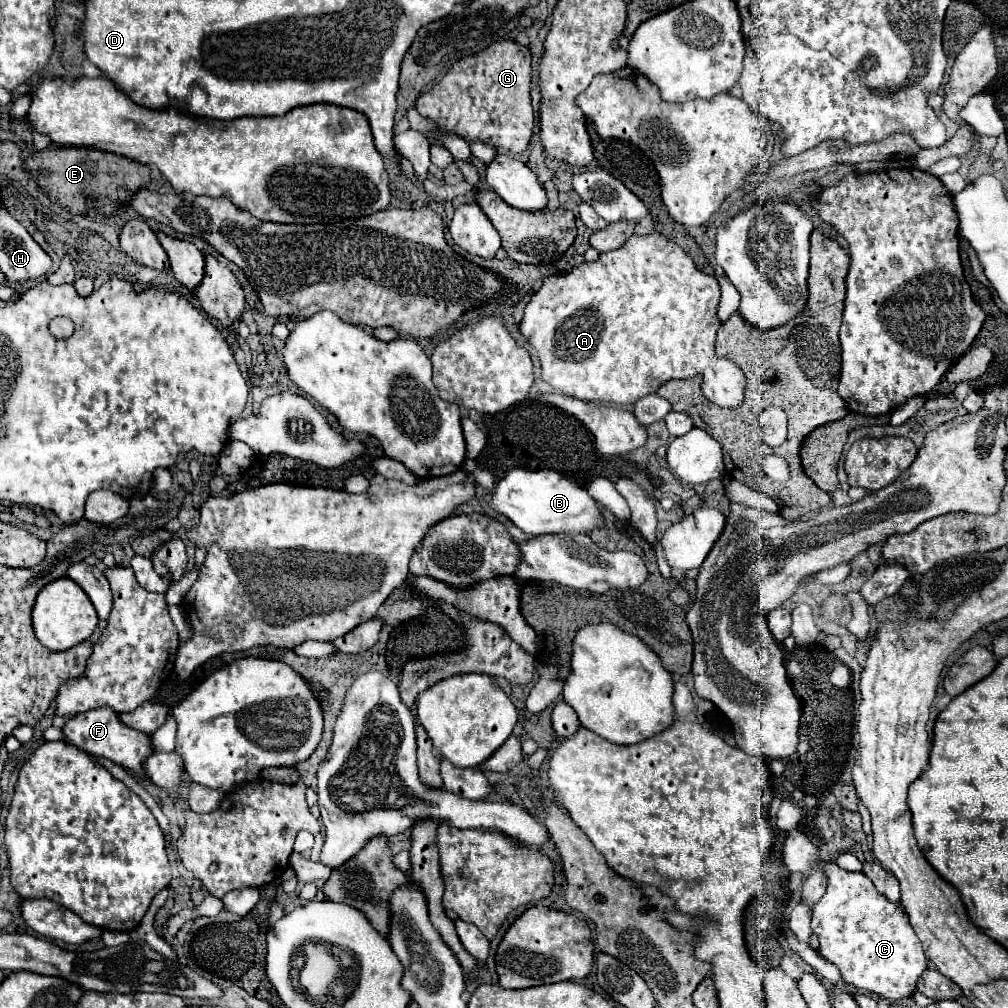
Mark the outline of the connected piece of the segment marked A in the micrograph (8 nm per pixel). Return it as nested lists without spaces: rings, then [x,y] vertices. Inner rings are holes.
[[[651,233],[645,237],[629,237],[627,243],[623,243],[619,249],[615,251],[607,251],[601,253],[597,261],[593,263],[581,263],[577,267],[573,267],[569,273],[565,273],[563,277],[545,277],[541,287],[533,293],[531,301],[525,307],[525,315],[519,323],[521,327],[521,335],[525,339],[531,341],[531,345],[535,347],[539,359],[541,359],[541,367],[543,367],[543,381],[547,381],[553,389],[563,391],[565,395],[571,395],[575,399],[583,399],[583,401],[605,401],[605,403],[615,403],[615,405],[633,405],[635,401],[639,401],[641,397],[649,395],[649,393],[657,393],[657,389],[669,381],[669,379],[689,379],[693,375],[703,375],[703,384],[701,386],[703,395],[709,399],[711,403],[720,407],[739,407],[743,403],[745,397],[745,373],[729,359],[721,359],[715,355],[715,335],[717,329],[721,327],[721,323],[717,321],[717,305],[719,305],[719,283],[713,275],[707,275],[703,271],[699,271],[693,263],[693,259],[673,241],[669,241],[665,235],[661,233]]]

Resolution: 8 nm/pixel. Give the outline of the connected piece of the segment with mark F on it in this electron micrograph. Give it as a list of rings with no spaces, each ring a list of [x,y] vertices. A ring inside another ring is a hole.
[[[91,709],[87,713],[79,713],[75,717],[71,717],[65,727],[63,727],[63,733],[67,737],[67,741],[91,755],[101,755],[101,757],[107,757],[111,759],[113,763],[133,771],[137,777],[141,779],[147,779],[145,771],[143,771],[143,763],[149,755],[153,755],[153,747],[151,747],[151,735],[143,733],[143,731],[137,731],[137,729],[131,729],[127,725],[123,725],[119,721],[119,717],[113,713],[113,709]]]

